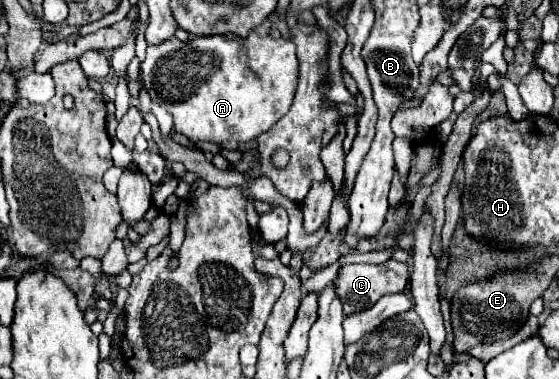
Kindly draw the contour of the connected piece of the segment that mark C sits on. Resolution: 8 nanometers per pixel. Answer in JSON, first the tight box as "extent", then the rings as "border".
{"extent":[334,259,410,317],"border":[[[388,259],[382,265],[344,265],[344,267],[340,267],[338,277],[334,279],[334,287],[336,287],[338,297],[342,299],[344,317],[348,317],[352,313],[360,313],[360,311],[372,307],[382,295],[404,291],[408,281],[410,281],[410,265]]]}

